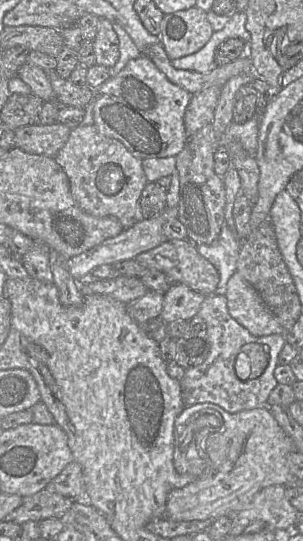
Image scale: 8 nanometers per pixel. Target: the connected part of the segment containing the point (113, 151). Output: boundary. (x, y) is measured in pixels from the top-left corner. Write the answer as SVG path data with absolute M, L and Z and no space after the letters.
M94 124L79 125L70 131L65 145L54 156L66 173L78 206L95 217L115 217L130 228L141 218L139 199L148 183L142 159L133 156L118 140L101 134Z

